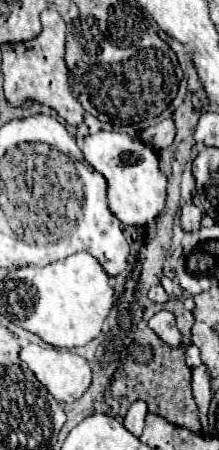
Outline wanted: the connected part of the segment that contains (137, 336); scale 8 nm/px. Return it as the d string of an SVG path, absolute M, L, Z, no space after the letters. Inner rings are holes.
M170 299L164 305L152 305L144 311L142 321L138 323L138 329L134 333L134 341L132 345L126 349L120 367L118 367L118 379L112 381L110 385L110 395L114 401L118 401L120 411L118 415L124 417L128 407L136 401L136 399L144 399L148 403L148 409L160 417L164 417L168 423L186 427L194 433L202 431L200 419L198 419L198 407L192 399L192 389L190 389L190 367L184 363L184 349L188 347L190 341L190 327L194 323L194 315L190 311L184 309L182 301L178 299ZM158 311L170 311L176 315L176 323L180 333L184 335L182 343L178 349L168 347L150 327L148 327L148 319L158 313Z

